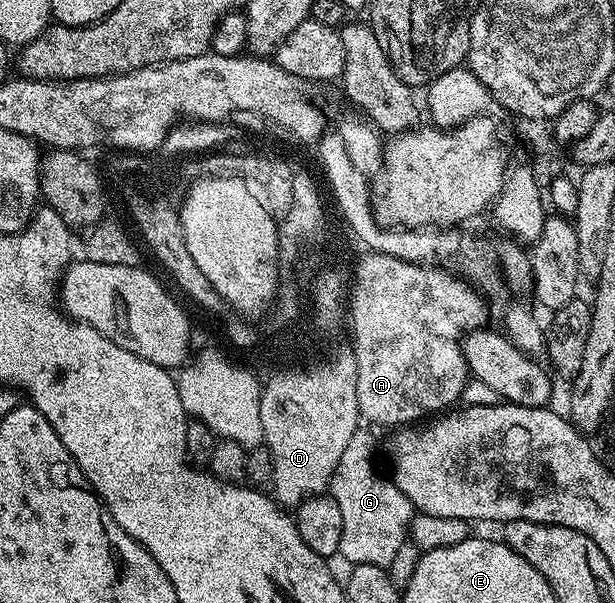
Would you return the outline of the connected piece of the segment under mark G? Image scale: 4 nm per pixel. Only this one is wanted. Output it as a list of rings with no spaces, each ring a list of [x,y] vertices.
[[[359,426],[351,436],[339,466],[333,472],[331,488],[343,513],[340,557],[344,557],[350,565],[379,565],[387,568],[395,558],[396,551],[407,542],[415,509],[392,479],[377,474],[371,460],[377,448],[377,438],[371,431],[368,427]]]

